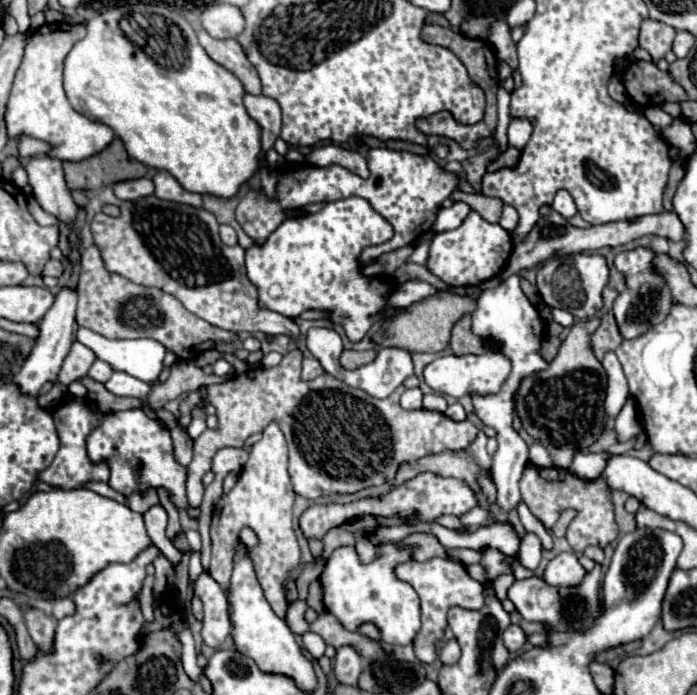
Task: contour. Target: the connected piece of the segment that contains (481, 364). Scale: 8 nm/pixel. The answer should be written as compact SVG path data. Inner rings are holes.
M487 351L483 355L443 355L437 357L435 361L431 361L429 365L425 365L423 369L423 377L425 383L443 395L451 395L455 399L463 397L463 395L497 395L501 391L501 385L507 381L511 373L511 361L501 355L499 351Z

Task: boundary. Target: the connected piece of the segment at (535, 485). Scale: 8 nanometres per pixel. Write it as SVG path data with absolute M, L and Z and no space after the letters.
M527 465L521 477L521 495L533 515L551 529L559 519L561 511L567 507L577 507L577 551L585 551L587 545L605 547L607 543L615 541L619 535L619 527L613 517L613 503L611 503L611 489L599 477L595 481L583 481L569 473L567 469L541 469L535 465Z

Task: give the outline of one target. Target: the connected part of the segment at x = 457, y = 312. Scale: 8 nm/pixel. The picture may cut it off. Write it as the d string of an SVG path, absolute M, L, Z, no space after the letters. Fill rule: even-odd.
M439 291L437 295L423 299L419 303L409 305L403 313L395 315L393 319L383 321L379 333L373 335L373 341L381 347L399 347L405 351L419 351L419 353L439 353L449 347L451 343L451 329L453 325L463 319L463 315L473 313L477 307L477 299L469 295L457 295L449 291Z

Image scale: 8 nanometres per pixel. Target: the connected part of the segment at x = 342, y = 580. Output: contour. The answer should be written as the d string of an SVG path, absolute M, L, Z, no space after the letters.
M383 545L377 549L377 559L373 563L361 565L353 547L335 549L321 573L323 601L327 611L331 611L349 631L357 631L361 621L371 621L381 629L383 641L395 645L411 643L421 627L419 597L413 587L401 583L393 575L393 567L397 563L411 559L409 551L411 549L395 549L393 545Z

